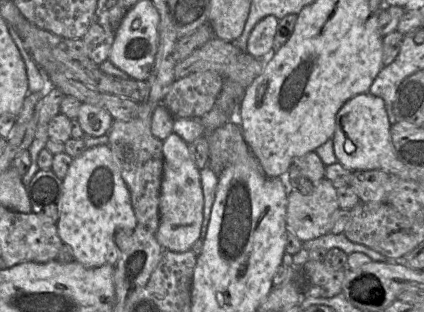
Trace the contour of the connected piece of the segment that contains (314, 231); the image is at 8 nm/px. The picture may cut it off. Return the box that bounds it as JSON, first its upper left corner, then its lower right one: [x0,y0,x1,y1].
[287,178,338,242]

